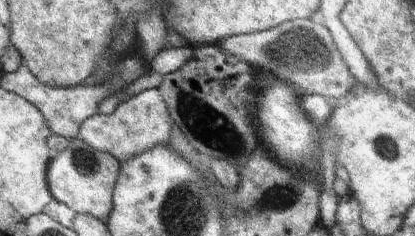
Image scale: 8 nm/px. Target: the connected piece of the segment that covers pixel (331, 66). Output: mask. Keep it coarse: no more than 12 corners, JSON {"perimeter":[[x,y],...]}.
{"perimeter":[[297,19],[217,46],[307,95],[356,83],[329,29]]}

